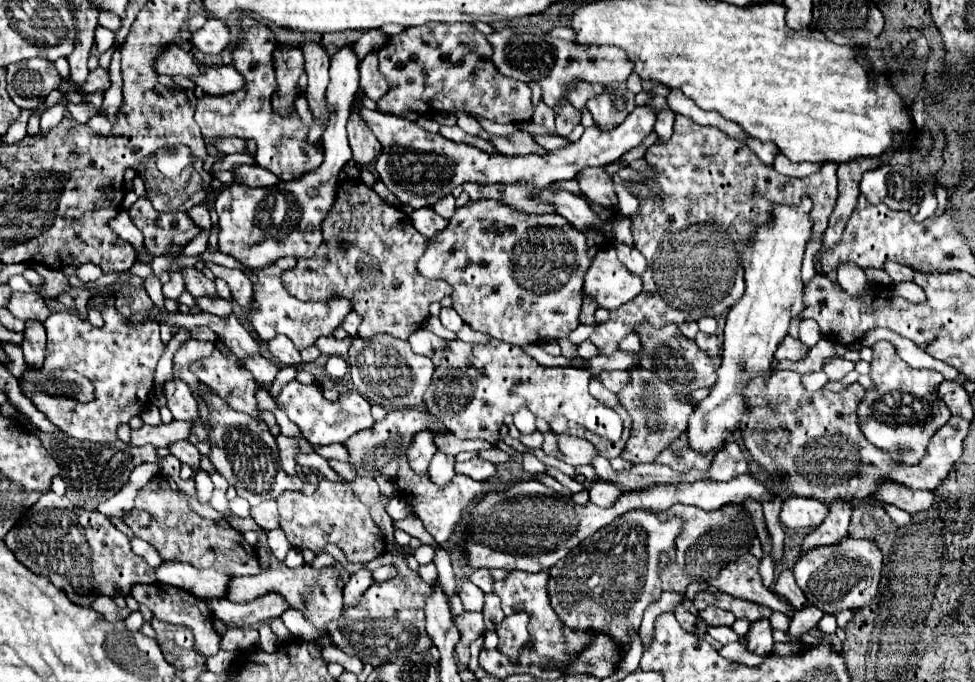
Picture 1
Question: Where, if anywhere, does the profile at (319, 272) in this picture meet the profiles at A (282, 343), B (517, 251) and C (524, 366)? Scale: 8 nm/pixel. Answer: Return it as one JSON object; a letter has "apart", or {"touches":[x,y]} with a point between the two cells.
{"A":"apart","B":{"touches":[427,277]},"C":{"touches":[412,332]}}

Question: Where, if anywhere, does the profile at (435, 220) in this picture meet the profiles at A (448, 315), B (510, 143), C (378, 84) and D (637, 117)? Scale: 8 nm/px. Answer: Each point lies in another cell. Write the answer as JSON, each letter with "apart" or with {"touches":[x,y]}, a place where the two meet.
{"A":"apart","B":"apart","C":"apart","D":{"touches":[423,207]}}

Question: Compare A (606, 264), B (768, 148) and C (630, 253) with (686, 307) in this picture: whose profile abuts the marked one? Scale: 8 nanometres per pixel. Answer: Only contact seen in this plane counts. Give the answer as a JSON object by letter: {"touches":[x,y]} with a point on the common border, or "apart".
{"A":{"touches":[638,294]},"B":{"touches":[756,154]},"C":{"touches":[642,255]}}

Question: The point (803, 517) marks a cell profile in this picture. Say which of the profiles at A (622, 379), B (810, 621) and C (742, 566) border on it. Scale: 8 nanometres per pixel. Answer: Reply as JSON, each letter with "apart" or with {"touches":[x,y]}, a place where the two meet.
{"A":"apart","B":"apart","C":"apart"}

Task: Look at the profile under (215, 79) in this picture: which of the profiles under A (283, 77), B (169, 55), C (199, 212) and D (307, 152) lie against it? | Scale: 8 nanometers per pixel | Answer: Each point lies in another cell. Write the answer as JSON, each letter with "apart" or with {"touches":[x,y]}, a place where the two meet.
{"A":"apart","B":{"touches":[198,74]},"C":"apart","D":{"touches":[231,91]}}

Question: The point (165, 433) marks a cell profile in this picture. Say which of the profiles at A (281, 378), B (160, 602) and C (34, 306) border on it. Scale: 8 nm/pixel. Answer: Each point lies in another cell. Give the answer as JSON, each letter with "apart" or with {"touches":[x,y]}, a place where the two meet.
{"A":"apart","B":"apart","C":"apart"}

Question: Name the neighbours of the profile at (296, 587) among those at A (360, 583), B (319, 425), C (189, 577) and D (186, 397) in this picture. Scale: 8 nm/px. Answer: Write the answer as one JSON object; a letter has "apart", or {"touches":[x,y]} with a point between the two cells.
{"A":{"touches":[342,597]},"B":"apart","C":{"touches":[228,587]},"D":"apart"}

